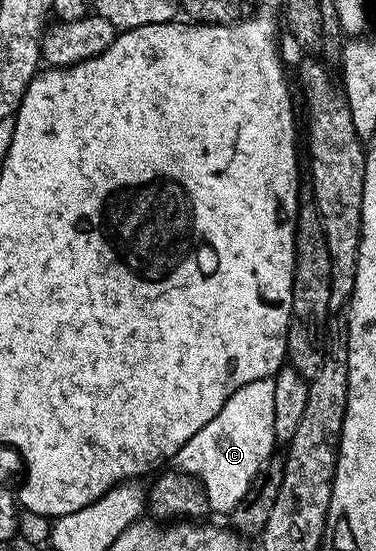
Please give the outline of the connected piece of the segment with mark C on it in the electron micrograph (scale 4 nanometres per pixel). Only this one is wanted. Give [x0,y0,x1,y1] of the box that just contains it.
[173,377,277,515]

